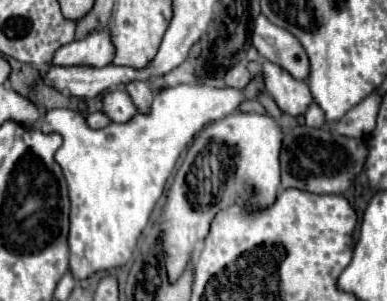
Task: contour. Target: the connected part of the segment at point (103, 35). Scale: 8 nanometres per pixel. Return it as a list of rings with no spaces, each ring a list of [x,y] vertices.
[[[94,29],[84,39],[72,41],[56,51],[54,65],[110,65],[114,59],[114,43],[110,41],[110,29]]]

